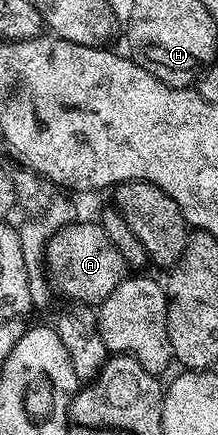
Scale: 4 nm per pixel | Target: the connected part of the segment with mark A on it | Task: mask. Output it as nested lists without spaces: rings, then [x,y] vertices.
[[[75,221],[61,227],[46,247],[46,261],[55,276],[62,275],[62,287],[71,295],[69,298],[79,303],[97,305],[104,302],[108,293],[112,293],[112,289],[116,289],[116,285],[120,285],[120,281],[128,275],[124,257],[105,235],[102,226],[94,221]]]

